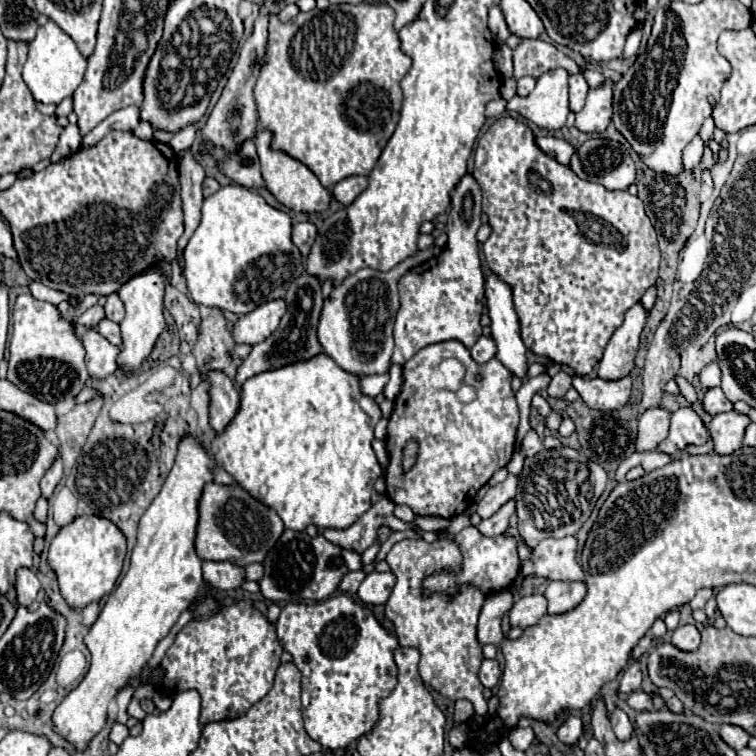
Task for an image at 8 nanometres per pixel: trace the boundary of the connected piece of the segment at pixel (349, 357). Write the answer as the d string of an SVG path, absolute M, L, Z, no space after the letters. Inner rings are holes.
M437 245L427 251L417 251L415 255L409 255L403 263L399 263L395 269L387 273L361 269L359 273L347 277L343 285L335 287L331 297L323 303L323 311L319 319L319 343L323 345L323 351L341 369L357 377L385 373L391 365L393 325L395 325L395 315L399 311L397 281L405 271L421 265L423 261L439 253L441 253L441 247Z

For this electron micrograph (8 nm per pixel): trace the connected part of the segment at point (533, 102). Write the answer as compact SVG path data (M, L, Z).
M555 69L543 73L537 79L537 87L531 95L507 101L507 111L517 111L525 119L533 121L537 127L547 131L557 131L565 125L569 115L569 101L567 101L567 81L569 75L565 69Z

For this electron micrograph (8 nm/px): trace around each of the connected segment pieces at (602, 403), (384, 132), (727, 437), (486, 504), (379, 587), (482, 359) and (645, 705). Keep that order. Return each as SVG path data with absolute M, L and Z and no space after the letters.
M575 377L572 386L577 389L581 399L591 407L599 411L609 409L621 409L631 399L631 377L619 379L619 381L603 381L603 379L581 379Z
M369 3L331 5L325 11L313 9L309 13L299 13L295 19L291 19L287 23L281 23L277 15L269 17L269 43L267 43L267 53L265 53L265 65L261 67L261 75L259 75L257 85L255 85L255 101L257 101L257 111L259 111L259 123L261 123L263 129L271 131L271 135L273 135L271 149L283 151L289 157L307 165L327 189L331 189L335 183L339 183L345 177L369 175L371 169L375 167L383 147L387 145L387 141L391 139L391 135L397 127L401 101L403 101L403 93L401 93L399 83L405 77L405 73L411 69L411 59L399 49L399 37L397 37L397 31L393 29L393 21L395 21L395 11L385 3L381 3L381 5L369 5Z
M735 411L715 415L707 425L709 437L713 441L713 451L717 455L731 455L741 449L743 433L749 423L751 419L747 415L739 415Z
M509 473L507 479L495 487L489 487L489 491L485 493L485 497L477 503L477 513L481 519L491 517L505 501L509 501L511 497L515 497L517 491L517 475Z
M373 571L365 577L357 595L365 605L383 605L391 595L393 585L395 585L395 575L391 571L387 573Z
M481 335L477 339L477 343L471 347L471 357L477 361L477 363L487 363L489 359L495 357L495 341L493 337L487 337L487 335Z
M635 691L635 693L631 693L629 695L629 699L627 699L627 703L629 703L629 707L633 707L633 709L637 709L637 711L645 711L645 709L651 709L651 703L653 699L651 699L651 695L647 695L645 691Z

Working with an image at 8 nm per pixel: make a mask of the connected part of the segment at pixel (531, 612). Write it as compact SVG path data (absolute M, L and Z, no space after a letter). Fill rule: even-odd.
M543 595L521 597L517 603L513 603L509 611L509 623L511 627L527 629L535 625L545 613L547 613L547 599Z

